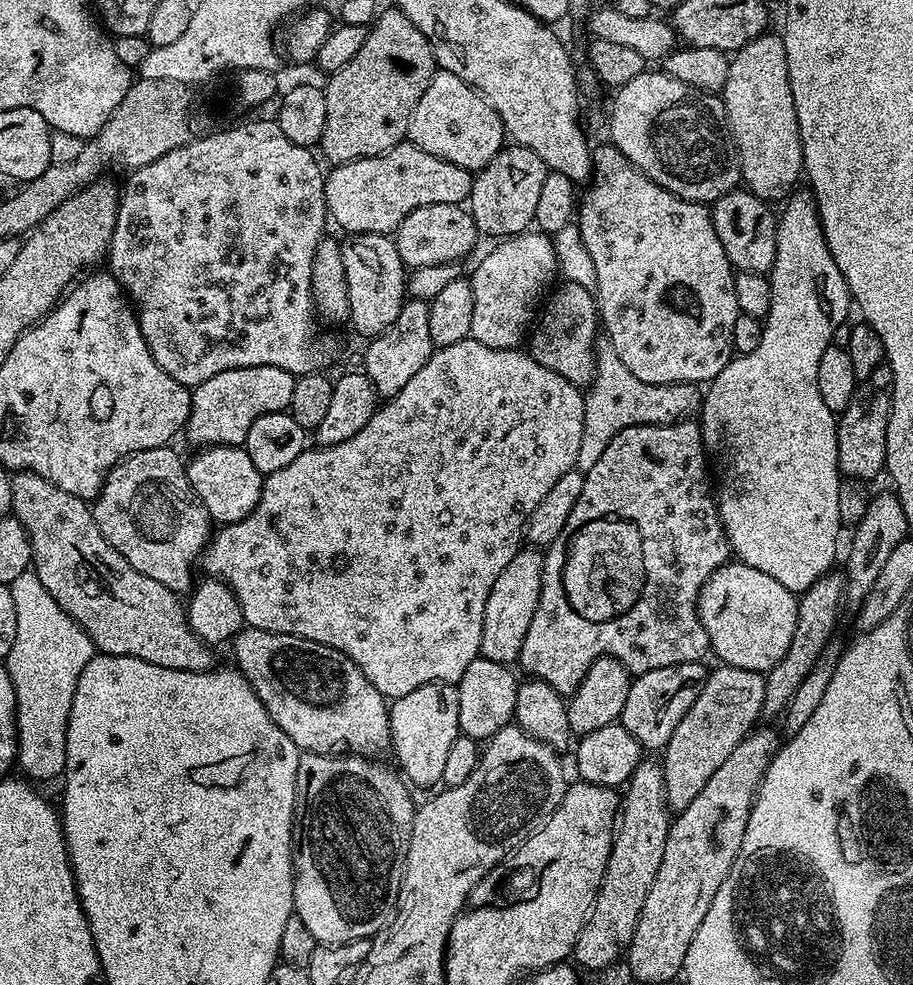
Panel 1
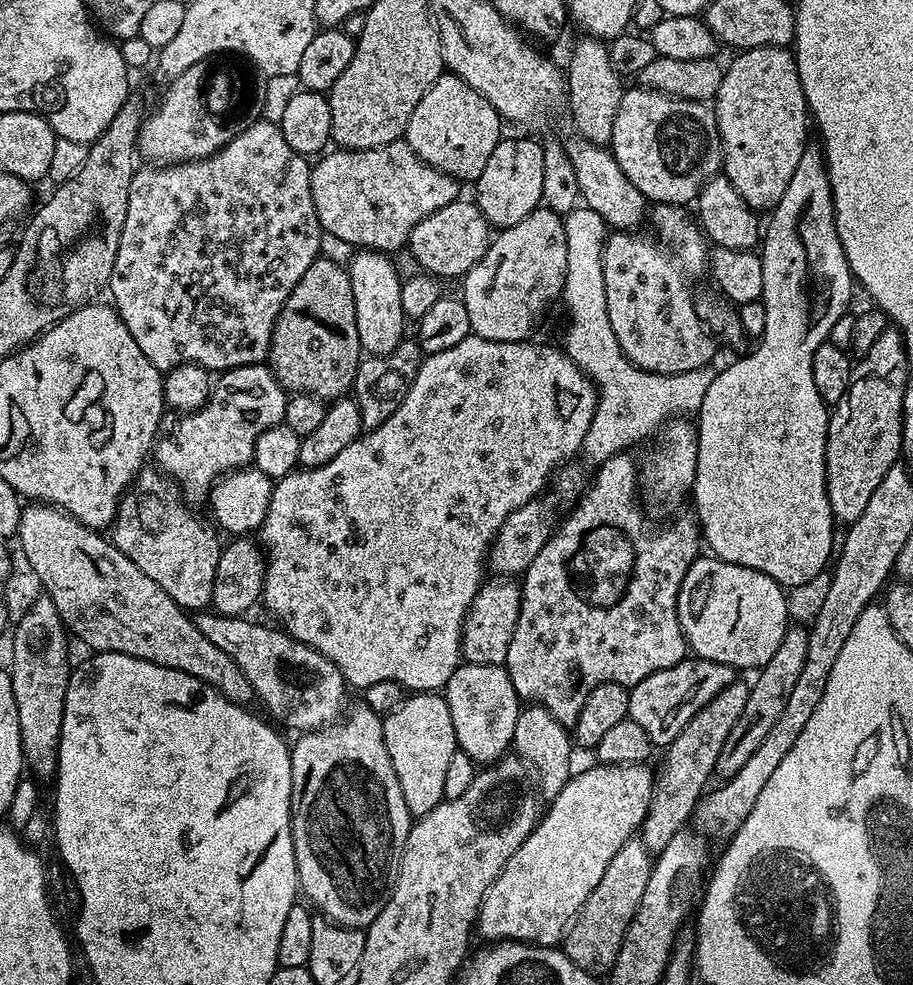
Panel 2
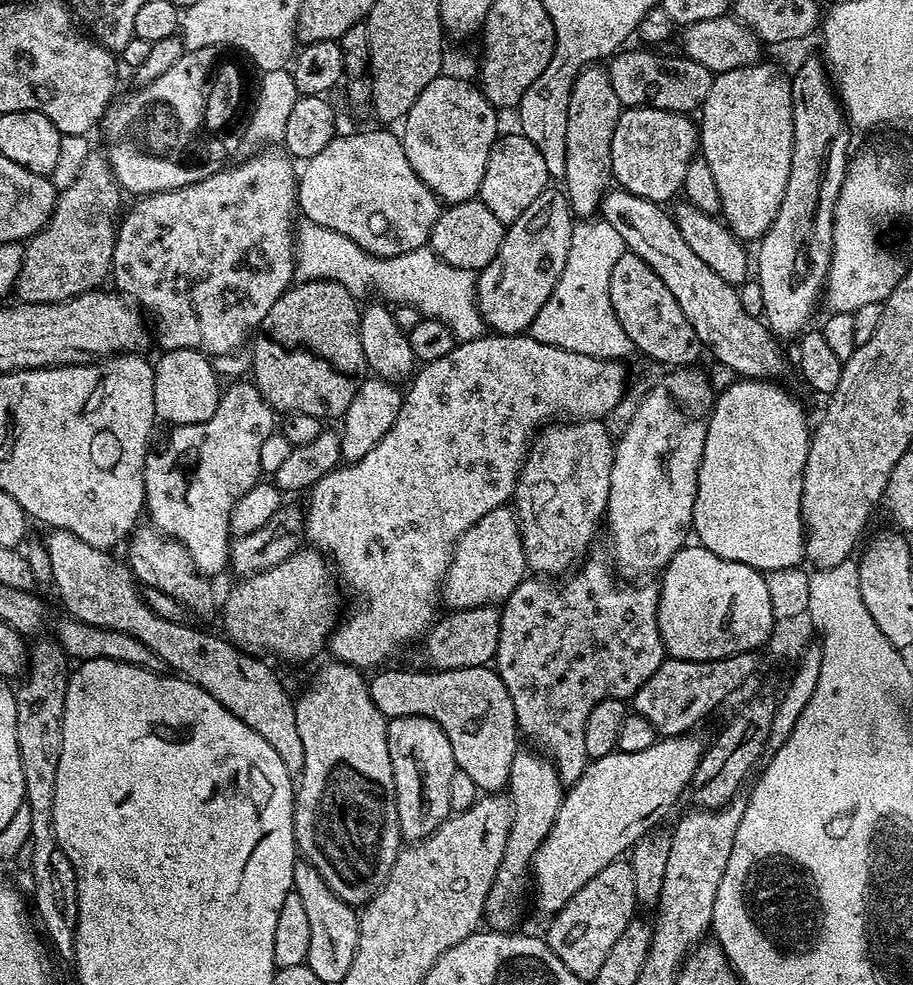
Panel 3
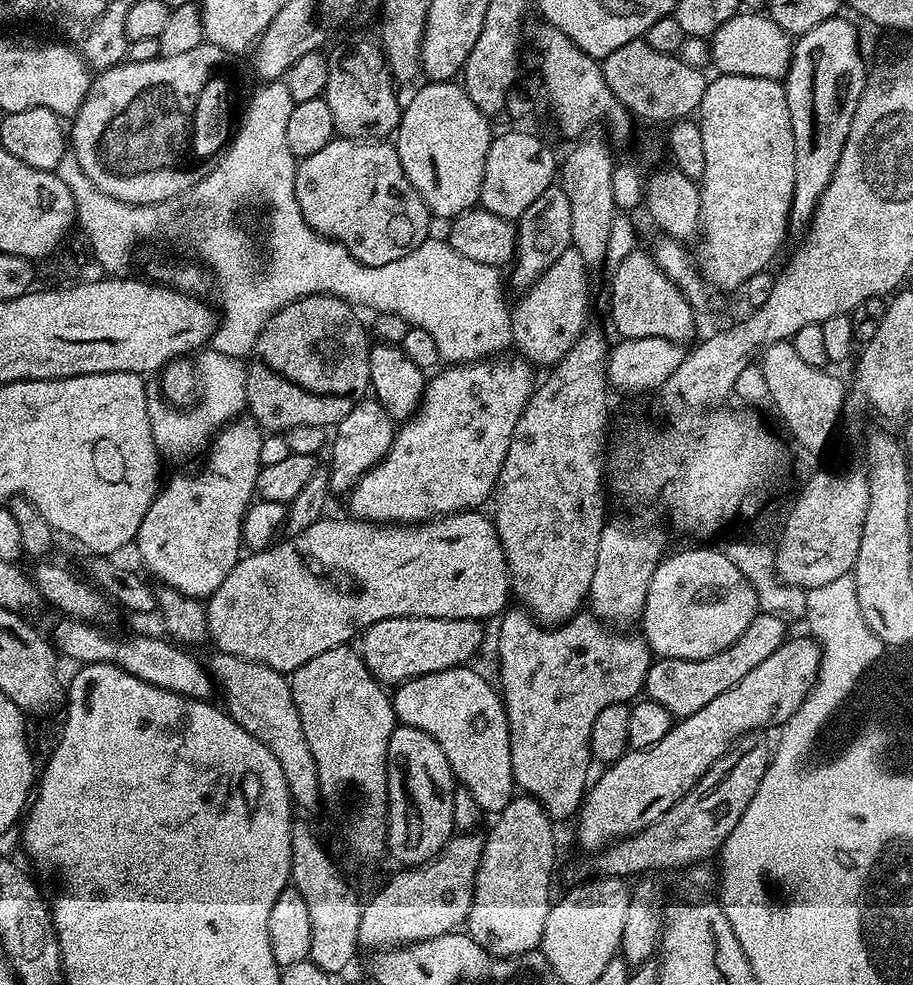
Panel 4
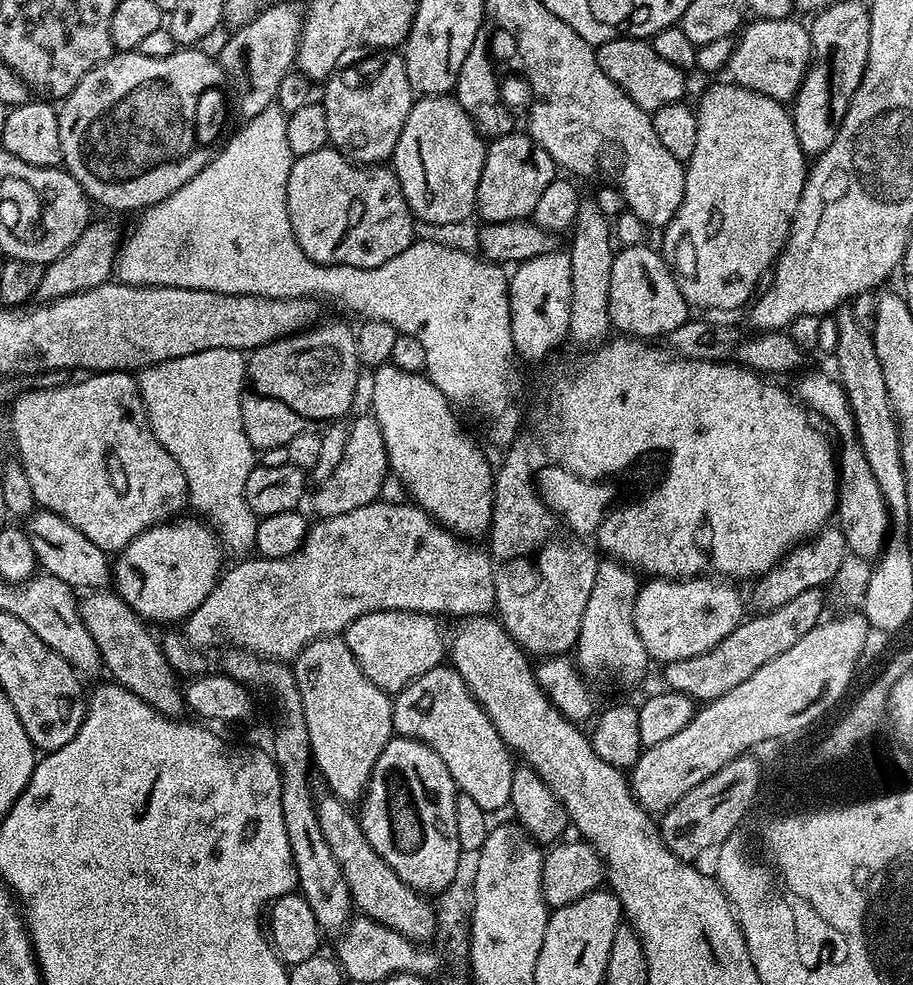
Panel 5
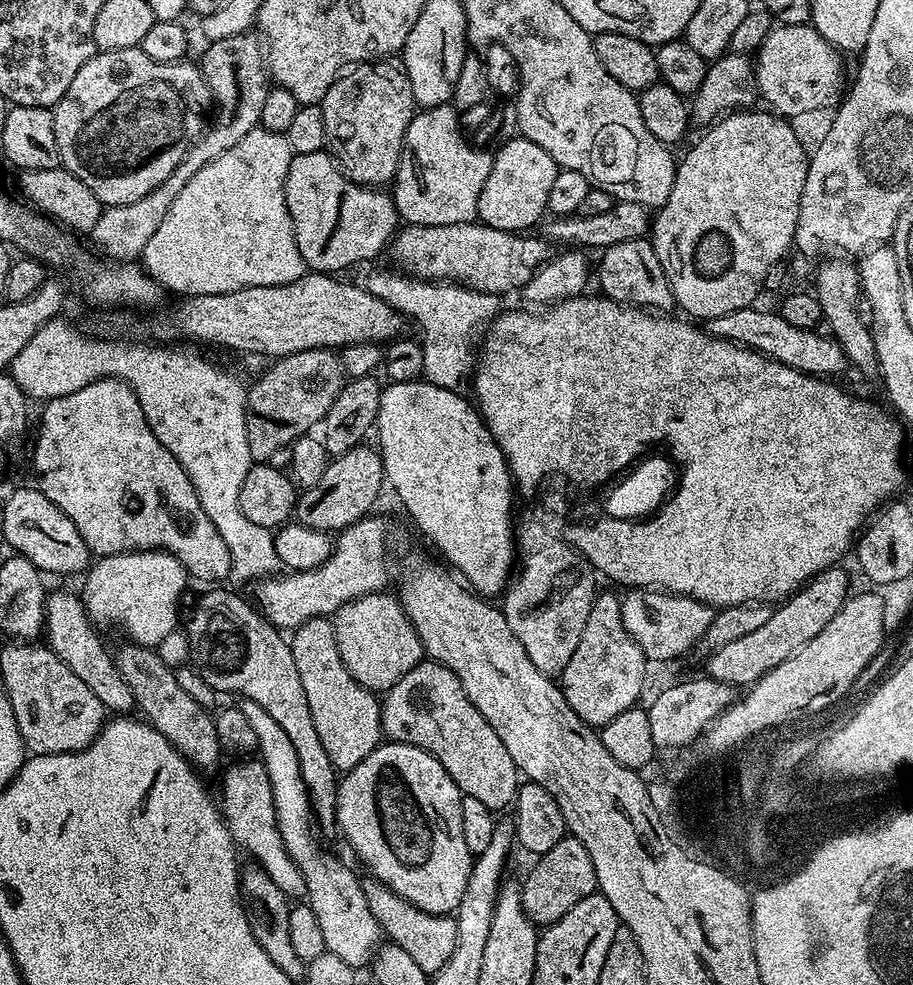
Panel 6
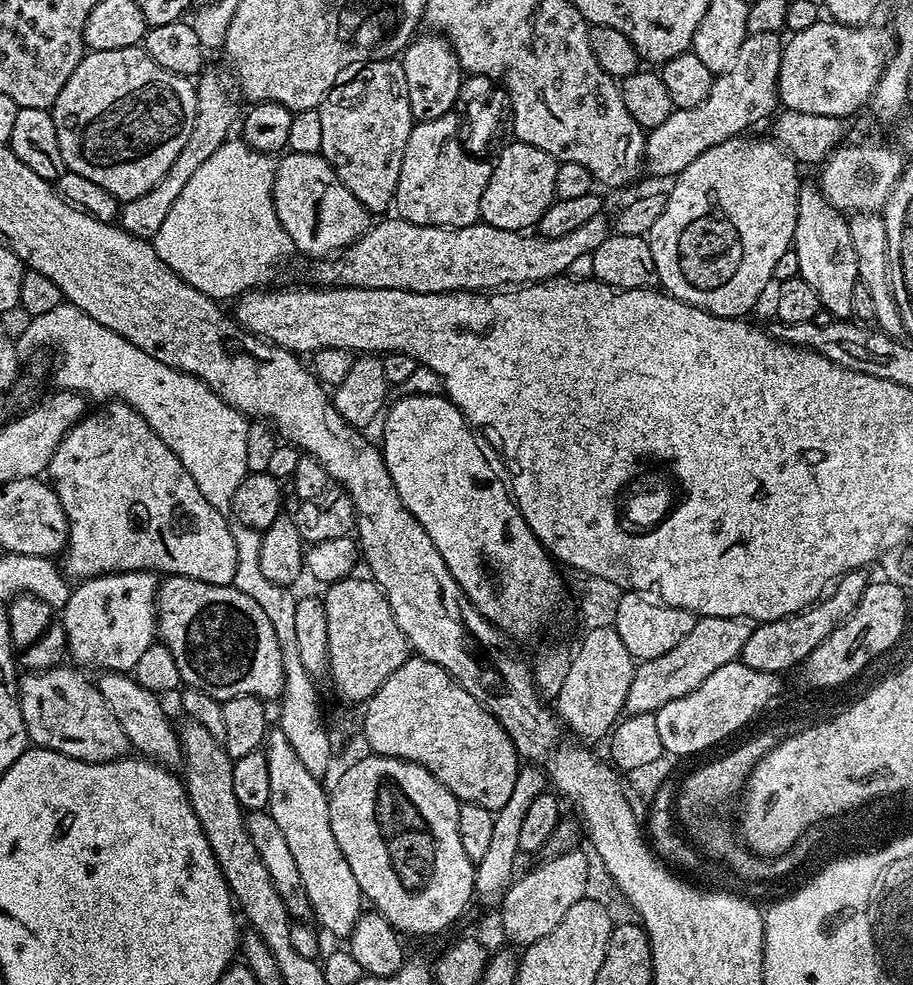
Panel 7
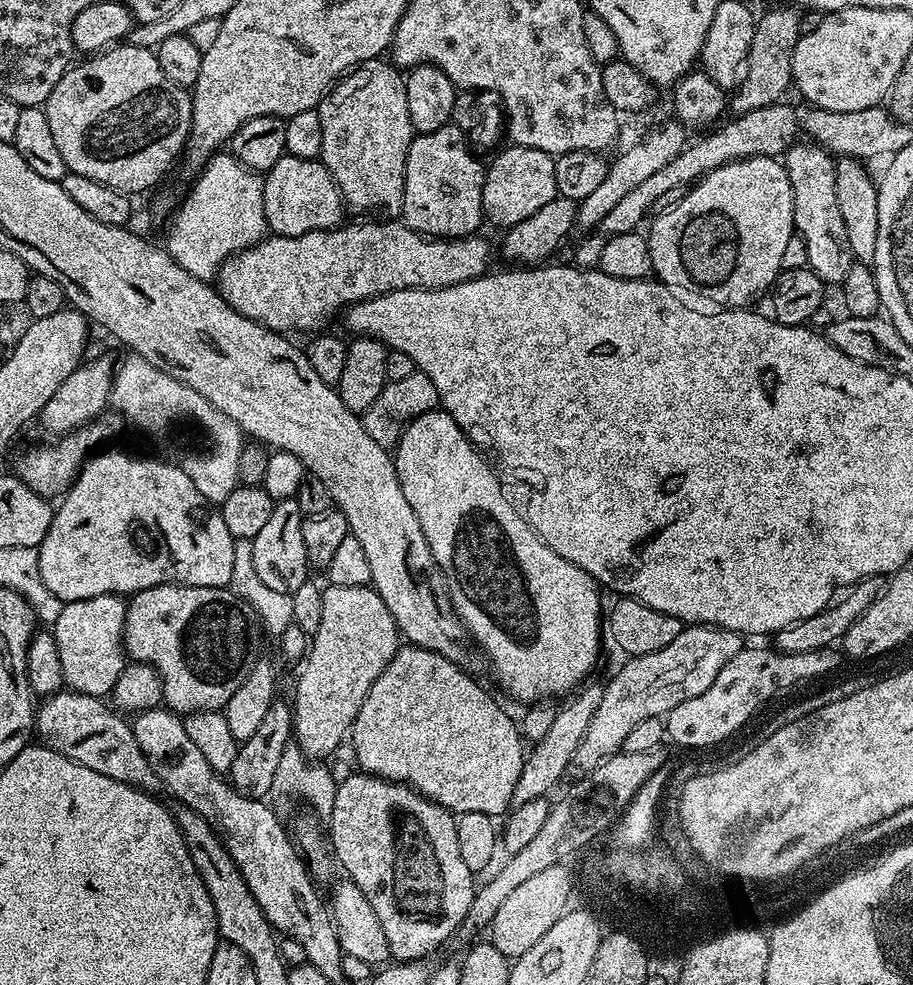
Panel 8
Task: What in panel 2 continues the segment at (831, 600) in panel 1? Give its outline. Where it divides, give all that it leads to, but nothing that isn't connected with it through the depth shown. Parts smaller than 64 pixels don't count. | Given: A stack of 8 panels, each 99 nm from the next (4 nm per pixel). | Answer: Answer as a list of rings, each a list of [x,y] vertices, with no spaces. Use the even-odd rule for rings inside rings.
[[[789,626],[782,638],[782,646],[778,646],[774,658],[770,658],[770,662],[766,662],[764,667],[755,673],[756,681],[751,681],[746,706],[742,706],[742,714],[739,716],[738,722],[734,722],[734,727],[727,735],[726,742],[722,742],[722,754],[718,754],[716,763],[715,775],[717,777],[727,778],[738,774],[738,770],[742,770],[742,766],[746,766],[750,754],[754,754],[754,750],[758,750],[758,746],[762,746],[762,741],[766,739],[766,734],[770,734],[774,722],[778,722],[778,714],[782,714],[782,710],[786,706],[786,698],[790,698],[790,694],[794,690],[798,674],[802,670],[803,663],[806,662],[807,642],[807,627]]]

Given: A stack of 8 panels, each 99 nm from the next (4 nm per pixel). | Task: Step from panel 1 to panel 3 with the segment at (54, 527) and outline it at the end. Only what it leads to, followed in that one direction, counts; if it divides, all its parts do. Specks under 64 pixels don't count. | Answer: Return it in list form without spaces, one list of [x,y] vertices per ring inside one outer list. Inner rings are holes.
[[[52,530],[47,533],[54,591],[64,603],[63,611],[73,620],[106,630],[130,634],[152,651],[161,662],[169,664],[173,673],[194,682],[206,690],[234,718],[246,722],[250,730],[262,734],[282,758],[286,770],[298,774],[304,765],[302,738],[298,735],[298,718],[293,697],[288,697],[284,684],[263,664],[263,659],[241,650],[223,635],[195,632],[191,623],[175,624],[158,618],[154,610],[144,605],[141,589],[123,559],[115,560],[111,551],[95,548],[69,532]]]

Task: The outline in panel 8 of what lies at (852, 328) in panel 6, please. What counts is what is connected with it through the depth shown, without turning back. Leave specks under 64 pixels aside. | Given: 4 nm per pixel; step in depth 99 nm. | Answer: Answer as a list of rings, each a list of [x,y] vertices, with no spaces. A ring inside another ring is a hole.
[[[797,142],[784,153],[782,163],[794,194],[794,232],[806,242],[807,267],[822,278],[825,286],[840,286],[850,273],[854,257],[850,237],[846,234],[846,221],[838,211],[836,160],[831,152],[815,142]]]

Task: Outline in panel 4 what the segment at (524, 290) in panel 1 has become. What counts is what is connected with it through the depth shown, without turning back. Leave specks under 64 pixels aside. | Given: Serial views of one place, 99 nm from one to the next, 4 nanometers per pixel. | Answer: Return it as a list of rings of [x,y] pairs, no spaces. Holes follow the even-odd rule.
[[[553,186],[547,188],[530,207],[525,210],[518,221],[516,230],[516,254],[511,261],[510,269],[512,268],[512,280],[510,276],[510,284],[519,290],[528,289],[532,283],[538,279],[543,272],[550,266],[554,266],[554,262],[558,258],[562,258],[562,254],[567,248],[572,247],[572,235],[570,234],[570,198],[566,198],[563,188]]]

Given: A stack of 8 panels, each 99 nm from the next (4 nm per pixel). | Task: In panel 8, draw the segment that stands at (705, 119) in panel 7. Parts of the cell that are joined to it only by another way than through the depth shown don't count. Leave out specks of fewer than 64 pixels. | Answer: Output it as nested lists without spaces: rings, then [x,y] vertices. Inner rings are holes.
[[[774,8],[764,17],[761,15],[757,19],[754,42],[750,42],[748,60],[744,63],[744,74],[730,96],[730,108],[733,113],[741,114],[758,110],[762,106],[781,103],[787,97],[784,95],[787,94],[788,88],[790,92],[793,87],[792,51],[801,37],[801,13],[793,8]],[[679,122],[671,123],[658,125],[656,132],[650,133],[645,140],[630,145],[616,161],[614,159],[611,161],[606,178],[602,178],[601,184],[586,199],[579,201],[576,222],[581,229],[583,227],[588,228],[584,230],[599,229],[602,218],[606,218],[606,214],[610,214],[610,210],[614,210],[616,203],[622,202],[622,198],[626,198],[626,194],[630,194],[634,186],[646,182],[650,174],[655,174],[657,170],[662,170],[662,166],[678,158],[678,154],[686,146],[686,139],[684,140],[686,129]]]

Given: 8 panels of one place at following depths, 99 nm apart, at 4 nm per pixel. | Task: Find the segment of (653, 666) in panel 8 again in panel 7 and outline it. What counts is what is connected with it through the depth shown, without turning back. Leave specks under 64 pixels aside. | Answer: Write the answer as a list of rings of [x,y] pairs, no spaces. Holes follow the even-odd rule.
[[[702,616],[697,619],[694,630],[669,650],[662,654],[662,658],[650,658],[637,663],[636,673],[630,682],[630,694],[626,694],[624,712],[628,714],[642,714],[656,712],[666,702],[674,698],[682,698],[682,694],[690,694],[690,690],[698,690],[718,666],[739,661],[742,646],[746,646],[746,638],[750,638],[753,621],[742,618],[714,618]]]

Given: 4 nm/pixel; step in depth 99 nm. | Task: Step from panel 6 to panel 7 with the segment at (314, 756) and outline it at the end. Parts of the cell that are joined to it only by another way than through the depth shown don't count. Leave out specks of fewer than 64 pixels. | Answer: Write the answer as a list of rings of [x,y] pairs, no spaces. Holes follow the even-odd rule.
[[[164,576],[156,589],[156,631],[174,656],[181,685],[203,688],[210,698],[221,702],[235,696],[258,696],[271,702],[283,696],[282,650],[274,626],[270,626],[270,618],[266,618],[262,606],[232,584],[207,584],[185,576]]]

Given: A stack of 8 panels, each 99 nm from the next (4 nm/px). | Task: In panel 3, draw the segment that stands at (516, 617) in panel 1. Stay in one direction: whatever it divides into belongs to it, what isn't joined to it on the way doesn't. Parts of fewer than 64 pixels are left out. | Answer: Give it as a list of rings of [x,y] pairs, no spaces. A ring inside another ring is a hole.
[[[461,608],[441,615],[423,637],[424,652],[433,669],[483,668],[491,665],[498,650],[500,633],[500,608]]]

